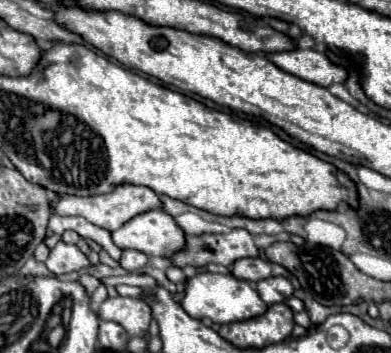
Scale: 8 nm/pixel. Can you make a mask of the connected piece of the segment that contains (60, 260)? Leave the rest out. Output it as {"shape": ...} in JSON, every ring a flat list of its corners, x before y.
{"shape":[[59,242,45,266,55,274,55,276,61,276,61,274,71,274,71,272,81,272,85,268,91,268,92,263,89,262,89,258,85,254,81,254,81,250,75,246,75,244,65,244,65,242]]}

